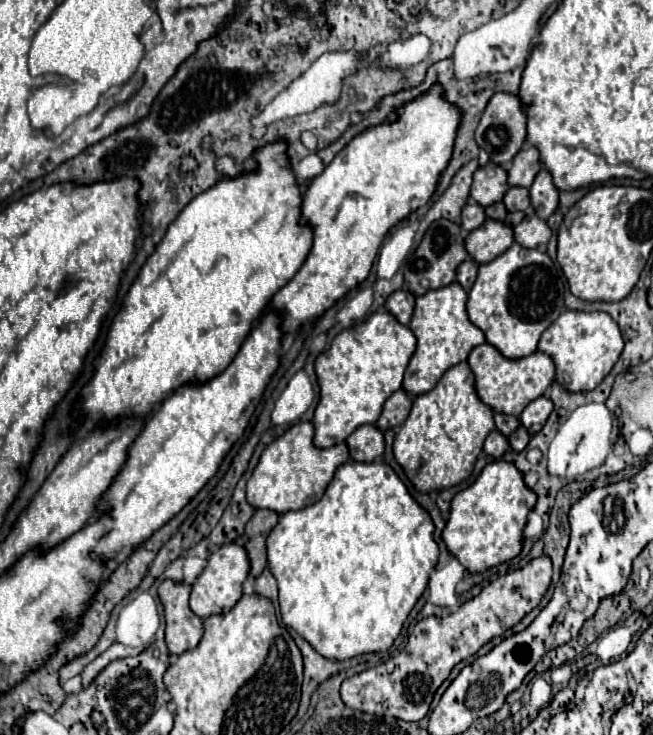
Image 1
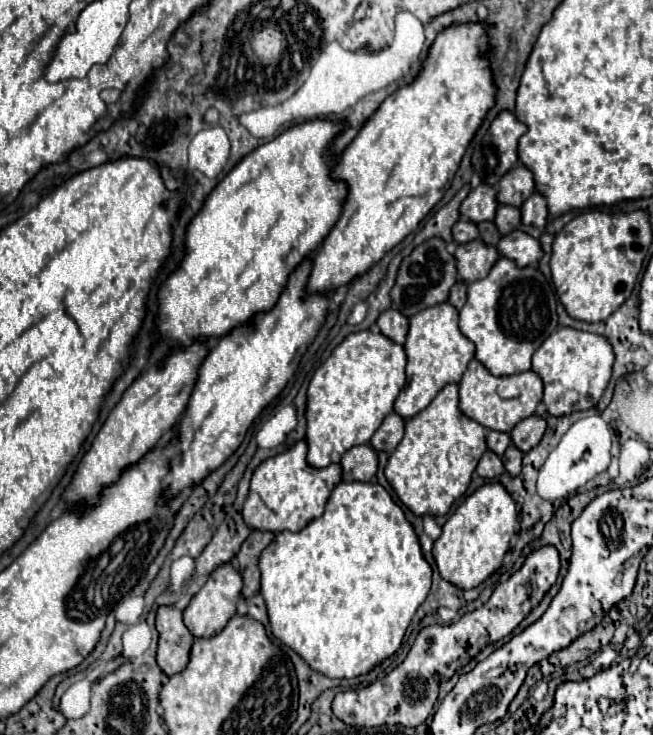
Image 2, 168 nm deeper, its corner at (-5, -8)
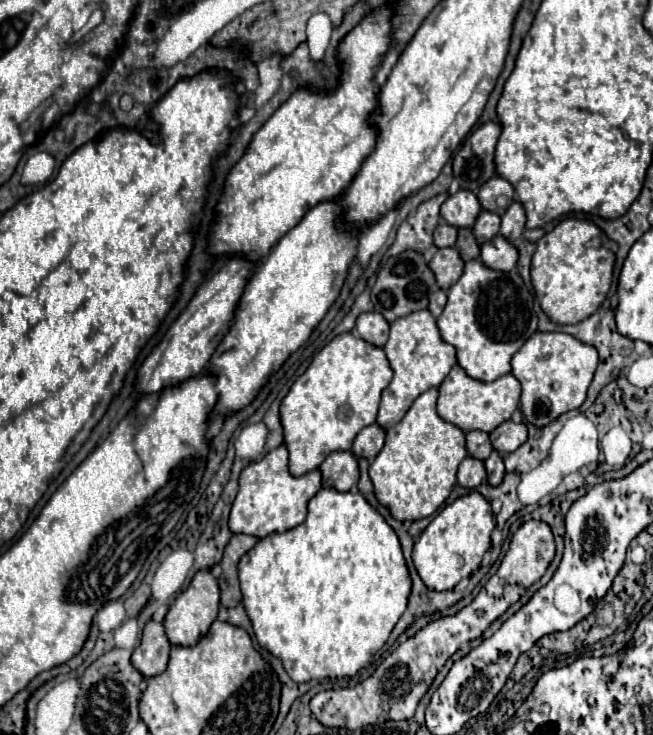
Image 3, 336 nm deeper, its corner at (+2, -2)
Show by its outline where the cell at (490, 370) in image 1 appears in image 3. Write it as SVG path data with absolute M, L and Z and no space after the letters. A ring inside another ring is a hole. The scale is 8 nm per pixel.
M454 366L450 374L444 378L444 382L438 386L438 402L436 412L442 420L458 426L462 432L470 430L482 430L492 432L502 422L510 420L512 412L518 408L520 402L520 382L512 376L500 376L494 382L480 382L470 376L460 366Z

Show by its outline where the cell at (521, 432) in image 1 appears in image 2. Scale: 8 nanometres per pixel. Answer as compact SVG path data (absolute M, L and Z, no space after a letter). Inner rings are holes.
M511 444L507 448L507 452L503 454L503 464L505 464L505 470L511 474L511 476L517 476L521 472L521 460L523 460L523 452Z

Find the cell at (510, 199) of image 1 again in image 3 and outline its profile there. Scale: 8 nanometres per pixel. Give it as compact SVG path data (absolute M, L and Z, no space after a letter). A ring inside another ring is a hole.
M480 212L480 216L476 218L474 226L472 226L472 232L476 236L476 242L488 242L492 240L500 230L500 216L494 214L494 212Z

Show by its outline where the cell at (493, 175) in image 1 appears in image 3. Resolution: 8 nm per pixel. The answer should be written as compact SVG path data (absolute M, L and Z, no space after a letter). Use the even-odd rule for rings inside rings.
M458 190L442 204L440 216L454 228L470 228L476 222L476 216L480 214L480 210L482 206L474 192Z

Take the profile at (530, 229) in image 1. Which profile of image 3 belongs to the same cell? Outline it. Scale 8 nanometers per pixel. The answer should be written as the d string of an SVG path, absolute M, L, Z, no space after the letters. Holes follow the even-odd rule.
M498 234L492 240L482 244L480 262L488 264L488 268L496 268L500 272L510 272L518 262L518 250L504 236Z

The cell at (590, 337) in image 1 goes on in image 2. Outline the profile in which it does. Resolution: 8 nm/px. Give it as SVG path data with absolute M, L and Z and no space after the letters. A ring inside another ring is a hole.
M559 328L555 330L533 354L533 366L543 384L543 402L553 416L571 414L575 410L587 410L599 402L603 390L609 384L611 368L615 362L615 352L611 350L611 342L601 334L581 332L575 328Z

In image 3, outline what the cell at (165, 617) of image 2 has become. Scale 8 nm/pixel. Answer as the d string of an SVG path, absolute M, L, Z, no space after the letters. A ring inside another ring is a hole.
M150 620L144 626L140 646L132 652L132 666L144 676L152 678L160 672L164 672L170 656L170 642L166 638L164 626L160 622Z

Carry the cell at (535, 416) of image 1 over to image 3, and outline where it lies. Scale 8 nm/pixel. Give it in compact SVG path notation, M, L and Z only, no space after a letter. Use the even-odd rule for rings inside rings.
M512 420L500 424L500 426L490 434L492 448L494 448L496 452L500 452L500 454L514 452L520 444L524 444L526 438L528 438L526 424L514 424Z

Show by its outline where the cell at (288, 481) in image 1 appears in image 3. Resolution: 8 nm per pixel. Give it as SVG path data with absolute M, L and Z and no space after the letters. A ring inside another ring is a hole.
M278 446L262 460L248 464L240 474L240 490L232 502L228 528L232 534L250 534L266 538L274 532L286 532L296 528L306 518L308 500L322 488L320 472L312 470L302 476L292 476L288 470L288 450Z

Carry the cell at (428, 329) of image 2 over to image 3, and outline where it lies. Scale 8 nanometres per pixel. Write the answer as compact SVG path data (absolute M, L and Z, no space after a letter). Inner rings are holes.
M420 310L420 312L408 314L400 320L394 320L390 324L390 336L388 336L388 342L384 344L384 352L390 362L390 368L392 368L392 380L390 380L388 388L382 392L376 422L382 428L392 428L404 418L404 414L408 412L412 402L422 392L442 384L442 380L448 376L450 368L456 364L456 350L454 350L454 346L442 342L438 326L436 326L436 318L428 310Z

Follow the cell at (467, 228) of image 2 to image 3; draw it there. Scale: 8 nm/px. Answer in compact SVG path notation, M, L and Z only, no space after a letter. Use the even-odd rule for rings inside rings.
M440 222L436 232L434 232L434 246L436 248L448 248L456 242L456 228L446 224L446 222Z

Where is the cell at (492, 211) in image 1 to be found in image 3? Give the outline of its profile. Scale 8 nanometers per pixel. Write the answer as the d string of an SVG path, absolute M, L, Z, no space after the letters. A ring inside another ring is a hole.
M460 228L456 238L456 250L464 262L480 258L480 246L476 244L476 238L470 228Z

